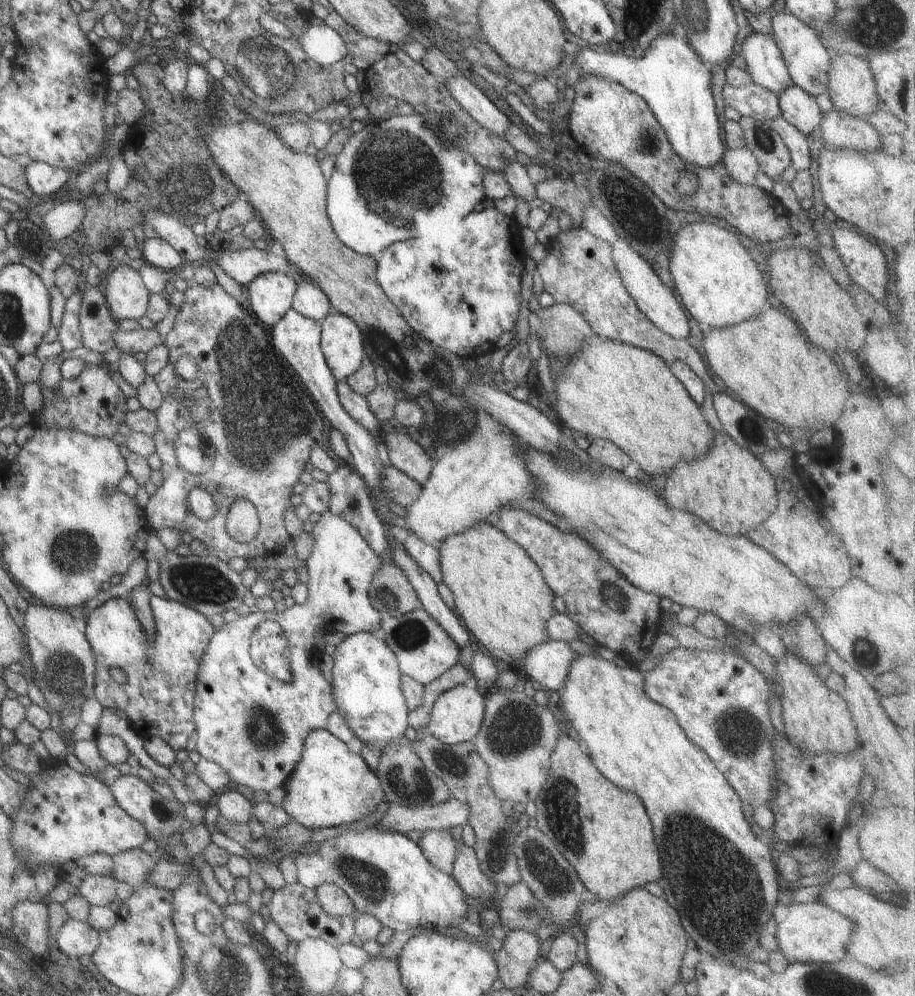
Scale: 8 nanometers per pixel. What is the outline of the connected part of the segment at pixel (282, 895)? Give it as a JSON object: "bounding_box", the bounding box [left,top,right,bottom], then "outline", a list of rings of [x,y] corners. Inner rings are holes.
{"bounding_box":[267,884,354,947],"outline":[[[286,884],[274,890],[267,902],[270,920],[273,921],[284,933],[288,940],[298,943],[302,938],[315,937],[338,947],[340,944],[349,943],[354,933],[354,920],[350,915],[338,917],[329,916],[316,901],[314,889],[308,889],[297,884]]]}

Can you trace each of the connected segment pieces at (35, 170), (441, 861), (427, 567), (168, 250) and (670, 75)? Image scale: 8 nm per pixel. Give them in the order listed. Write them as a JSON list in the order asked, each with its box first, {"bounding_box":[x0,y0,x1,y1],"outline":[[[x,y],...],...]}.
[{"bounding_box":[24,162,70,198],"outline":[[[30,162],[24,168],[24,177],[29,190],[37,196],[51,198],[70,177],[70,172],[42,162]]]},{"bounding_box":[417,829,457,875],"outline":[[[431,829],[421,833],[417,844],[431,866],[449,875],[457,854],[457,842],[447,829]]]},{"bounding_box":[402,533,442,584],"outline":[[[413,533],[407,535],[402,545],[410,559],[415,561],[416,566],[421,571],[426,572],[427,576],[435,584],[439,584],[442,581],[437,549],[431,547],[429,543],[418,539]]]},{"bounding_box":[139,237,184,272],"outline":[[[161,237],[139,240],[141,256],[147,265],[175,272],[184,265],[182,258]]]},{"bounding_box":[572,34,725,168],"outline":[[[659,34],[649,44],[647,52],[639,60],[631,60],[631,58],[617,56],[617,54],[593,52],[595,49],[589,46],[577,49],[579,51],[575,54],[572,62],[579,64],[579,77],[584,77],[585,75],[603,77],[618,82],[621,86],[641,97],[648,106],[648,109],[653,113],[655,120],[661,125],[671,145],[671,150],[681,160],[701,168],[712,168],[712,166],[720,162],[725,151],[725,144],[719,136],[719,122],[717,122],[713,98],[711,97],[712,71],[704,65],[704,62],[701,62],[698,54],[694,53],[687,37],[675,38],[673,34]]]}]

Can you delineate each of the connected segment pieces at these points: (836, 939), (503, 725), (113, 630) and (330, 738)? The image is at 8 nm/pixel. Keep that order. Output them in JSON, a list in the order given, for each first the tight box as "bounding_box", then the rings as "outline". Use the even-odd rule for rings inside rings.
[{"bounding_box":[771,899,854,963],"outline":[[[809,899],[803,903],[780,902],[771,910],[776,923],[777,948],[789,963],[830,963],[846,956],[846,945],[854,924],[845,915],[831,910],[821,901]]]},{"bounding_box":[470,690,559,802],"outline":[[[493,690],[483,699],[480,729],[470,740],[487,765],[488,783],[497,798],[533,802],[545,782],[550,754],[559,736],[558,722],[545,706],[538,706],[523,691]]]},{"bounding_box":[84,595,215,751],"outline":[[[151,595],[148,600],[150,606],[150,613],[153,619],[154,633],[151,638],[149,638],[145,634],[145,629],[141,626],[139,619],[136,617],[136,614],[131,610],[130,602],[125,601],[121,598],[114,597],[105,600],[103,603],[99,604],[92,612],[89,612],[88,618],[85,621],[85,631],[84,635],[89,643],[93,658],[94,658],[94,675],[93,675],[93,686],[92,686],[92,694],[95,697],[95,700],[99,702],[99,704],[105,708],[117,708],[117,710],[121,710],[125,716],[127,716],[129,723],[131,724],[132,730],[140,736],[144,741],[146,738],[157,737],[162,741],[165,741],[174,751],[184,748],[185,742],[187,739],[193,735],[194,732],[194,722],[192,719],[192,710],[193,710],[193,697],[195,694],[195,679],[196,672],[198,669],[198,664],[200,663],[200,658],[202,652],[204,651],[205,646],[209,642],[209,639],[212,637],[212,634],[215,632],[213,630],[213,626],[209,621],[209,618],[199,614],[196,610],[192,608],[186,607],[184,604],[180,602],[168,599],[167,597],[157,597],[155,595]],[[111,666],[115,668],[119,668],[123,674],[125,674],[125,682],[123,684],[118,684],[111,679],[108,674],[108,669]]]},{"bounding_box":[283,729,387,829],"outline":[[[323,729],[310,730],[303,739],[300,761],[283,784],[285,797],[283,810],[291,816],[291,821],[298,822],[311,829],[327,826],[339,827],[349,825],[369,816],[373,810],[383,809],[387,800],[381,783],[373,771],[363,761],[356,749],[348,747],[329,731]]]}]

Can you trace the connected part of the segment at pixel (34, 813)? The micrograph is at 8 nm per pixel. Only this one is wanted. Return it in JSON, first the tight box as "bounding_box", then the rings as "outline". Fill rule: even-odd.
{"bounding_box":[9,764,148,870],"outline":[[[53,764],[51,768],[54,772],[43,782],[36,781],[37,775],[27,775],[36,784],[33,788],[24,786],[26,793],[21,808],[11,820],[13,822],[13,834],[9,834],[11,846],[17,850],[17,854],[21,854],[20,859],[29,864],[31,870],[36,866],[44,867],[48,864],[56,864],[61,870],[63,864],[74,862],[74,858],[82,854],[105,853],[111,856],[127,849],[147,847],[148,834],[145,827],[117,806],[107,785],[91,775],[76,772],[66,764],[57,769],[56,764]]]}

